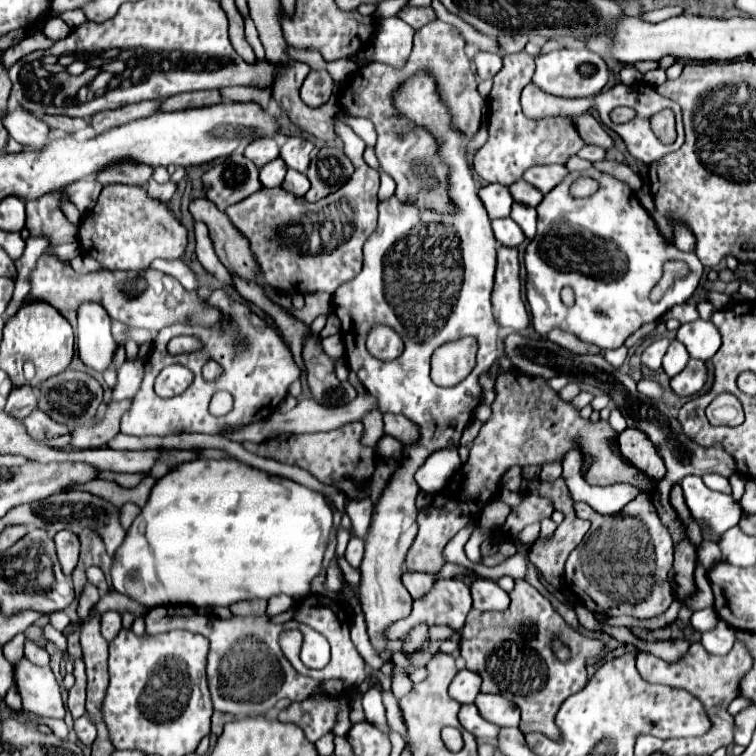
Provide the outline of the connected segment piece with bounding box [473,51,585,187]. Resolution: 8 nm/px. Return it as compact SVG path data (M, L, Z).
M525 51L503 57L503 67L493 79L493 89L489 93L489 139L475 153L473 167L477 175L487 183L501 183L509 187L533 165L565 163L575 155L585 143L581 143L573 121L561 117L549 119L527 119L519 105L519 95L529 84L535 71L535 58Z

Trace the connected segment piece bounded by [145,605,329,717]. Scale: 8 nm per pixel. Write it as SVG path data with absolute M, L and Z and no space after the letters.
M167 605L167 607L153 607L145 615L147 633L167 633L173 629L187 629L191 633L199 633L209 639L209 667L207 667L207 681L209 691L213 699L213 707L223 713L231 713L237 717L245 717L249 713L261 715L269 711L279 699L291 699L291 701L303 701L307 699L317 687L319 681L311 679L307 675L299 675L293 665L285 659L285 655L279 649L277 637L283 629L297 627L303 631L303 649L301 659L307 667L321 669L329 661L329 643L323 635L319 635L315 629L311 629L305 623L299 623L295 619L287 623L271 623L269 615L261 617L231 617L231 619L219 619L211 613L197 615L189 605Z

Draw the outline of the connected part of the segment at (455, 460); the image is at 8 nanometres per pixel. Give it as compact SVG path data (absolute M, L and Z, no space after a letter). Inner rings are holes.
M441 449L427 457L427 461L415 473L415 481L419 485L427 485L427 491L441 491L451 475L461 465L457 449Z

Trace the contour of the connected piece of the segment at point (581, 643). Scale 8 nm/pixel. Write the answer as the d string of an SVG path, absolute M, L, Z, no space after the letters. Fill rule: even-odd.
M523 579L515 581L515 589L509 597L511 605L505 611L483 613L465 623L461 629L461 657L469 671L481 675L481 693L503 695L521 709L521 733L543 733L559 739L553 723L555 711L569 695L577 693L587 683L585 661L587 657L599 655L603 643L571 629L551 603ZM553 637L559 637L571 647L571 659L567 663L561 663L553 655L549 647Z

